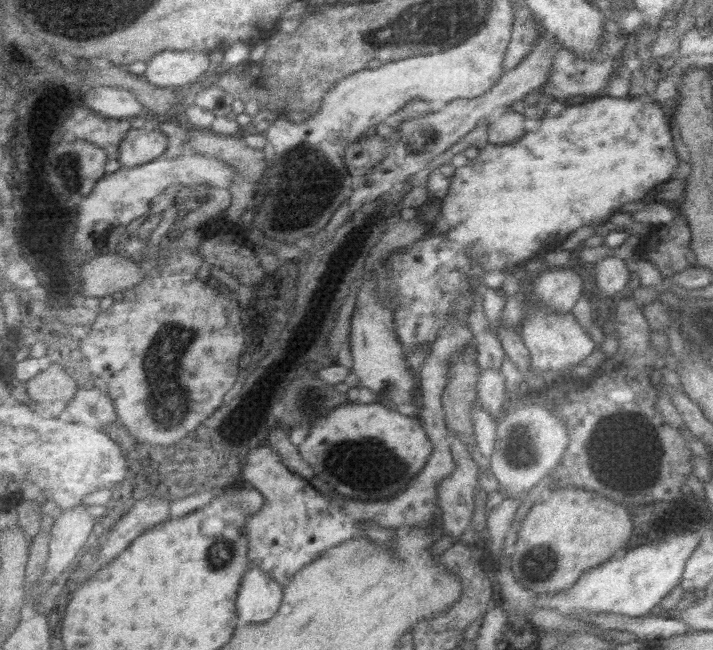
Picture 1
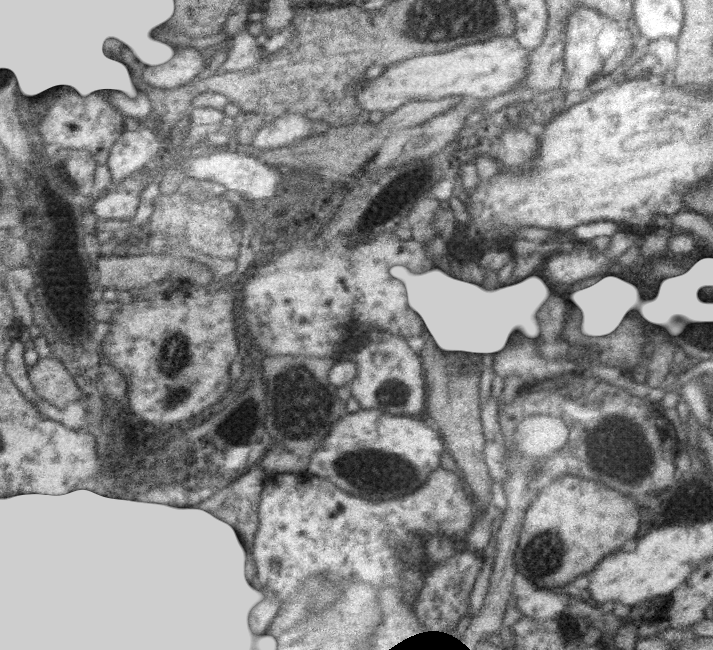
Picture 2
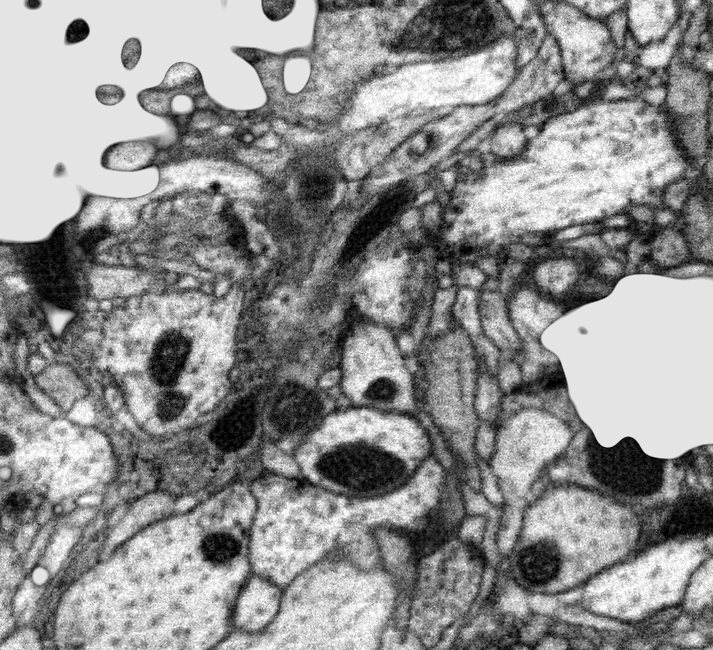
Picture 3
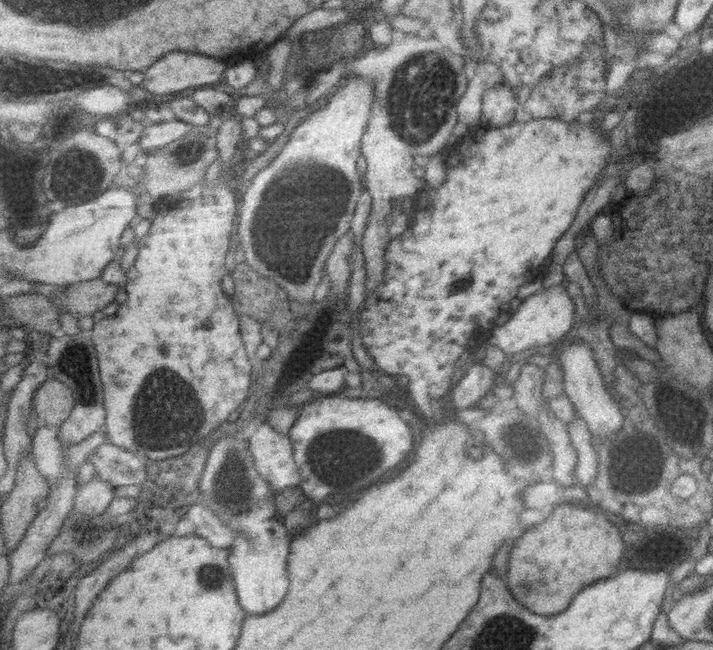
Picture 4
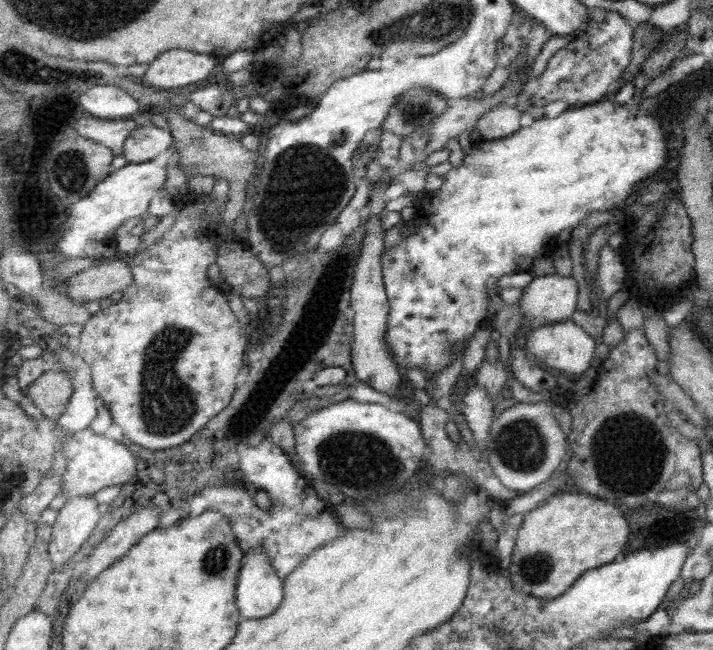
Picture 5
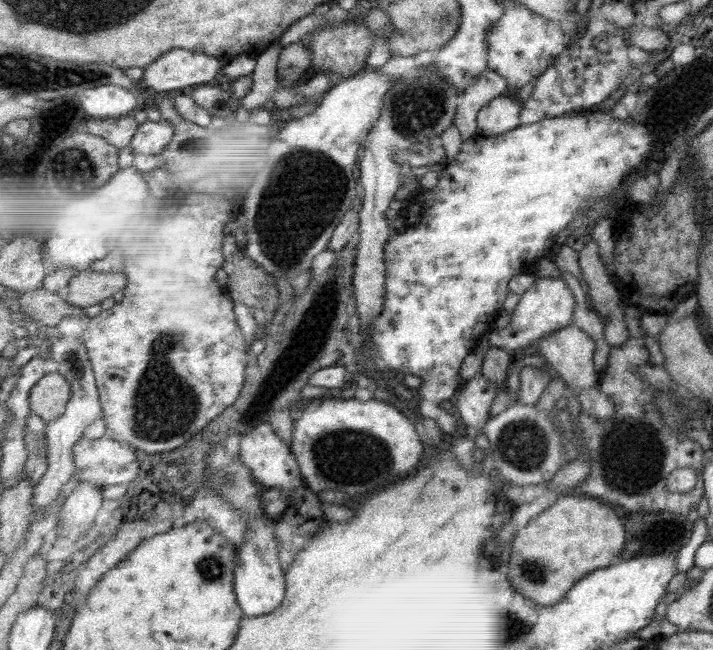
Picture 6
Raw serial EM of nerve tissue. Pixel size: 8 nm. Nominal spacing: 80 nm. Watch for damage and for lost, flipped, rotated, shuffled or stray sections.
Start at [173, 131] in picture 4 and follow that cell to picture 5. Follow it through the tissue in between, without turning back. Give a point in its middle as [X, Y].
[147, 142]

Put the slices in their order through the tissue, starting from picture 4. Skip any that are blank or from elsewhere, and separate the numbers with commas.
4, 6, 5, 1, 3, 2

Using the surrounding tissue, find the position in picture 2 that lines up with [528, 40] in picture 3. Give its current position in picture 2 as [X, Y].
[526, 30]

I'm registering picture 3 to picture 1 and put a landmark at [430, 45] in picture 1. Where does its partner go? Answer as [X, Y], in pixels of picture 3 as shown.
[438, 53]

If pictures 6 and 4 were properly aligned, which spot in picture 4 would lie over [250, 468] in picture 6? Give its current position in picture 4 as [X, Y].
[253, 473]

